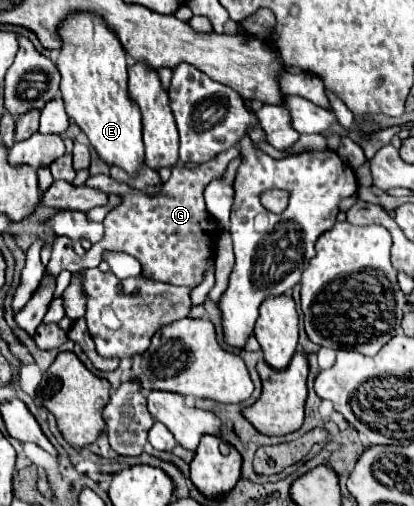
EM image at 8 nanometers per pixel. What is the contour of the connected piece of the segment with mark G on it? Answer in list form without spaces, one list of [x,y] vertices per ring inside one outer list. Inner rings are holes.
[[[238,147],[226,149],[212,161],[194,165],[194,167],[174,167],[170,179],[164,183],[164,189],[160,191],[160,197],[148,197],[146,193],[130,189],[126,183],[118,183],[108,175],[94,175],[88,177],[86,185],[96,187],[104,193],[114,193],[122,201],[118,207],[114,207],[106,219],[104,219],[104,237],[102,241],[94,243],[92,249],[80,257],[72,247],[72,240],[66,236],[57,236],[52,249],[52,259],[48,263],[48,271],[52,275],[58,275],[62,269],[68,269],[70,273],[96,268],[103,261],[104,249],[110,251],[124,251],[134,255],[142,263],[142,271],[148,273],[148,277],[156,281],[164,281],[170,285],[198,285],[202,281],[202,275],[206,271],[206,259],[212,255],[214,237],[218,233],[216,223],[212,223],[206,217],[206,205],[202,191],[204,187],[220,177],[226,169],[226,165],[240,155]]]

